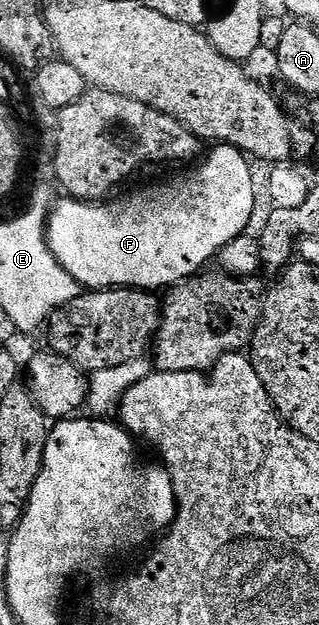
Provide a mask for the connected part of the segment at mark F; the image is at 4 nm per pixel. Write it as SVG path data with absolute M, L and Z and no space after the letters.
M218 145L211 149L214 150L206 158L203 156L197 164L190 167L195 167L195 169L190 169L187 173L182 173L179 177L174 177L171 181L164 182L162 186L150 185L147 189L142 189L139 193L132 194L131 197L122 197L119 201L110 199L105 203L91 203L73 199L59 200L54 208L50 210L50 215L46 222L46 241L50 244L52 255L60 263L60 267L64 267L64 271L68 271L68 275L72 275L72 279L76 279L79 286L85 287L90 291L124 288L141 289L143 291L159 291L158 289L162 289L161 291L166 291L175 285L181 285L183 281L189 281L195 275L201 274L209 266L206 264L210 260L214 261L226 244L232 243L234 239L245 234L250 229L248 228L250 220L254 217L254 173L250 170L251 162L246 154L231 145Z

